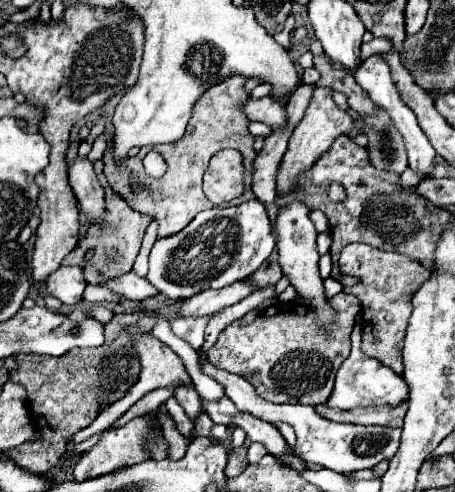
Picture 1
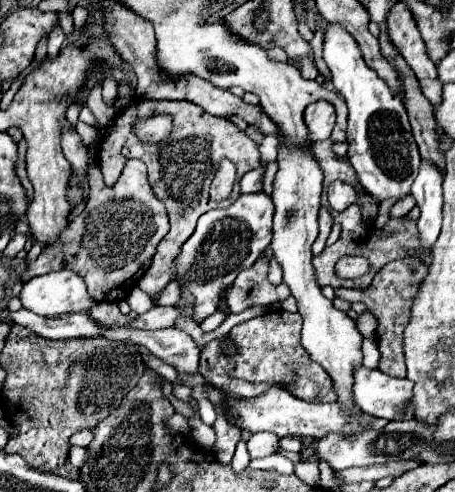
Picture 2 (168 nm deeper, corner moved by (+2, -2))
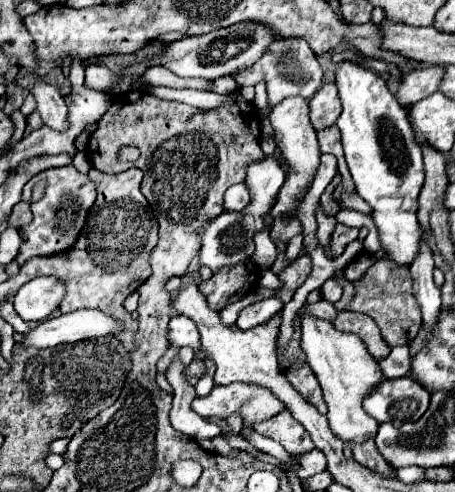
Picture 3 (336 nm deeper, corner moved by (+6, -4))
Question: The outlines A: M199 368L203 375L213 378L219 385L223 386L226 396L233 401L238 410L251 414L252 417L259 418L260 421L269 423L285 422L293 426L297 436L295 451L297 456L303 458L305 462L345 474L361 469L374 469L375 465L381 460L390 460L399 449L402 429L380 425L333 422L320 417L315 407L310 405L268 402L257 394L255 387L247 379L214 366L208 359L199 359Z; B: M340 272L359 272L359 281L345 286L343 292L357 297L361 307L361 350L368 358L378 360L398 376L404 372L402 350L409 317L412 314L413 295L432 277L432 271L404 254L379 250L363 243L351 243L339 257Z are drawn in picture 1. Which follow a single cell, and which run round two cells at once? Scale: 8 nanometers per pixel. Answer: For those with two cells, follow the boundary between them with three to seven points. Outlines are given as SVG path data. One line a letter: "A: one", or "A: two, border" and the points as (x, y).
A: one
B: one

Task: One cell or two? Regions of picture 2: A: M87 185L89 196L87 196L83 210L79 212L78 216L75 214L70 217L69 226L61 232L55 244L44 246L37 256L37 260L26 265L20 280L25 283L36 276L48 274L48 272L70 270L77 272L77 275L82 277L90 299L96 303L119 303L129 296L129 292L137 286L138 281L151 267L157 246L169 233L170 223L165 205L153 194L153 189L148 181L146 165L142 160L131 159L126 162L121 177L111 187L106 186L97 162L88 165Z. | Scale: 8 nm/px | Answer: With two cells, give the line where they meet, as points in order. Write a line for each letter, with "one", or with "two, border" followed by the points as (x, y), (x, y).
A: one

